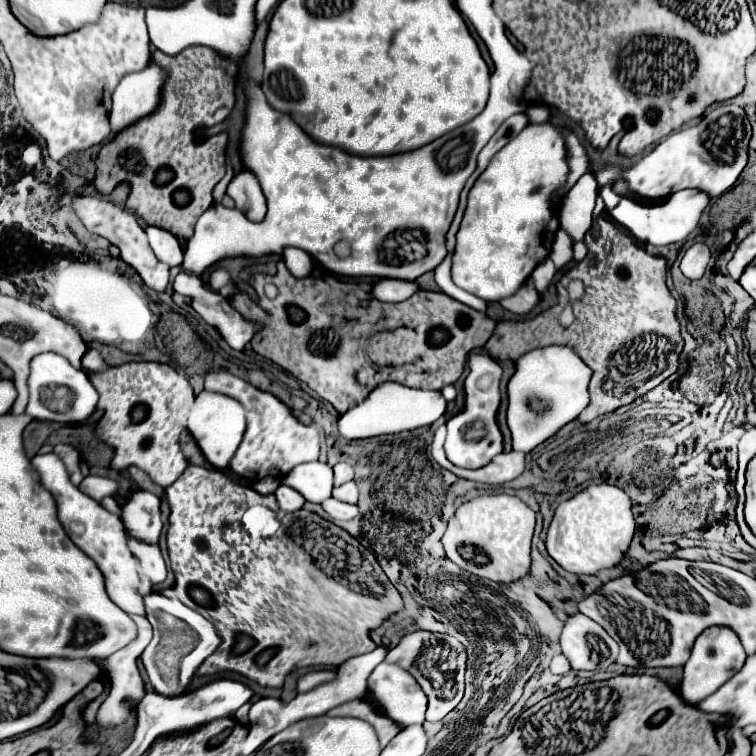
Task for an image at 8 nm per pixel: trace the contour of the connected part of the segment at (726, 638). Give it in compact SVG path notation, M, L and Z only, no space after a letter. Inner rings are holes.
M714 626L704 630L692 648L692 654L688 658L688 662L684 664L684 678L680 684L680 694L688 704L696 704L700 700L706 698L706 694L718 690L724 682L728 682L732 678L732 674L736 674L742 666L744 666L746 654L744 648L740 646L740 640L736 638L736 634L732 634L732 630L726 630L722 626Z

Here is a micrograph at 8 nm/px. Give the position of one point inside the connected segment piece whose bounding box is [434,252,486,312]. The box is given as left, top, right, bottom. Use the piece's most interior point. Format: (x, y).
(442, 274)

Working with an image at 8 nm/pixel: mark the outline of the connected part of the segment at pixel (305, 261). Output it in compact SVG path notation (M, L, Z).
M286 248L286 250L284 250L284 262L286 262L288 270L290 270L294 276L298 276L298 278L310 274L312 260L310 260L310 256L308 256L304 250L300 250L300 248Z

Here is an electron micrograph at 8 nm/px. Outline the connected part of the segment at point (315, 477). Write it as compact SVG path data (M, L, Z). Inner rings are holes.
M306 462L296 466L282 484L298 490L308 502L324 502L332 496L332 468L322 462Z

